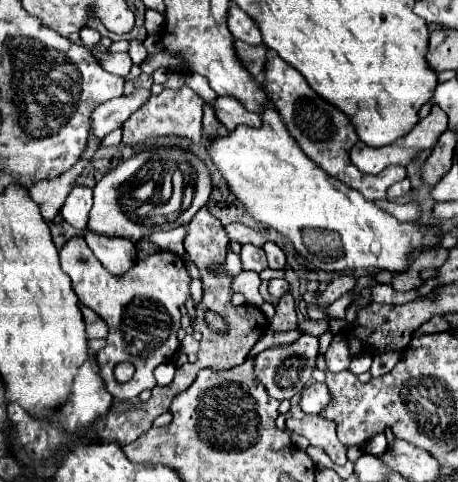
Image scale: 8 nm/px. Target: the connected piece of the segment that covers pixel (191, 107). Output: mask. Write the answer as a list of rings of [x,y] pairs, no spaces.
[[[188,86],[180,90],[162,90],[158,96],[148,98],[140,110],[136,110],[126,124],[122,126],[124,130],[124,144],[138,144],[142,140],[158,138],[158,136],[184,136],[190,138],[192,142],[202,140],[202,112],[204,112],[204,100]]]

